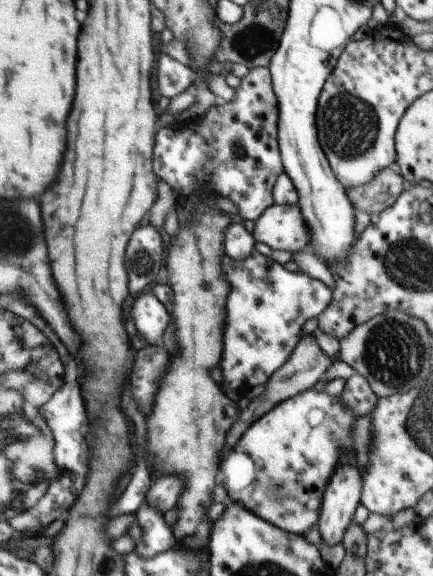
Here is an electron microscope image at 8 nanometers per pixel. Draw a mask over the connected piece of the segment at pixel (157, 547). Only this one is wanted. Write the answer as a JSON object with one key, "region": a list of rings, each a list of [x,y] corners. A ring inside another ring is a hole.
{"region":[[[142,503],[142,507],[138,509],[138,523],[144,531],[142,539],[144,539],[144,545],[136,545],[136,551],[138,555],[142,557],[154,557],[162,551],[166,551],[166,547],[170,549],[176,539],[172,535],[172,527],[166,523],[164,515],[150,507],[148,503]]]}

